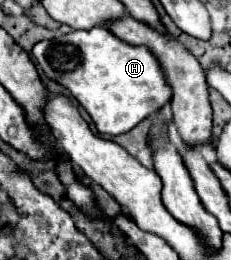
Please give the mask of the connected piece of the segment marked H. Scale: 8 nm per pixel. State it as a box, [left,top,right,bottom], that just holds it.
[32,26,172,134]

